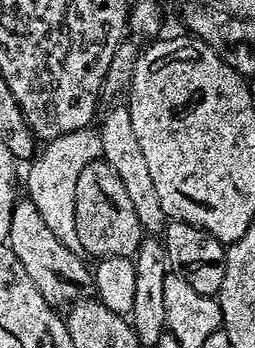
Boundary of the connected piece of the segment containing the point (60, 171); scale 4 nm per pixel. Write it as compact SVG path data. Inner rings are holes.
M87 126L47 140L30 163L32 168L28 171L26 197L32 202L34 209L38 209L42 221L46 221L50 233L54 233L54 237L58 237L58 241L62 241L66 249L74 252L80 251L78 229L74 225L74 189L78 189L78 173L82 173L88 163L97 162L101 156L100 132Z

